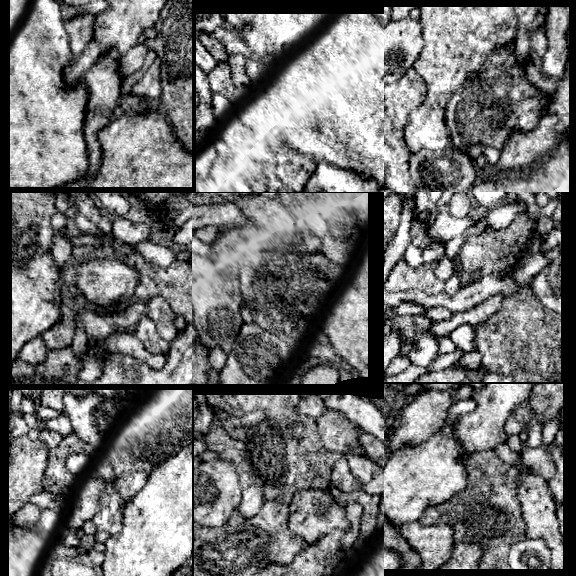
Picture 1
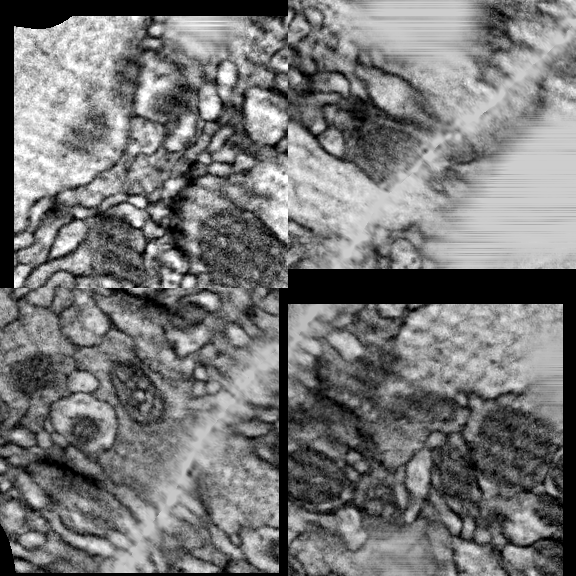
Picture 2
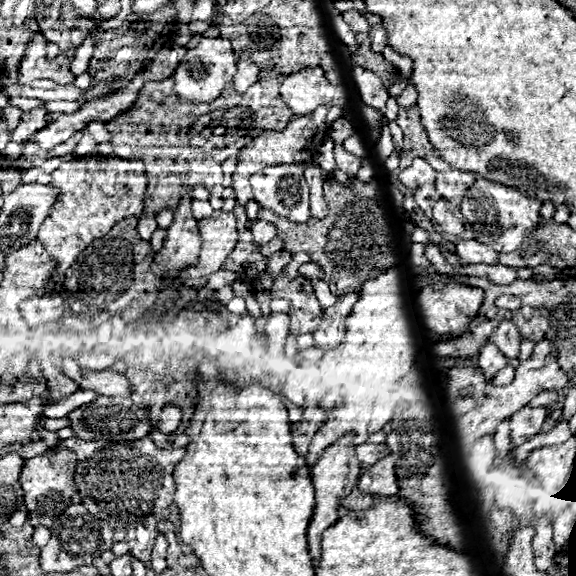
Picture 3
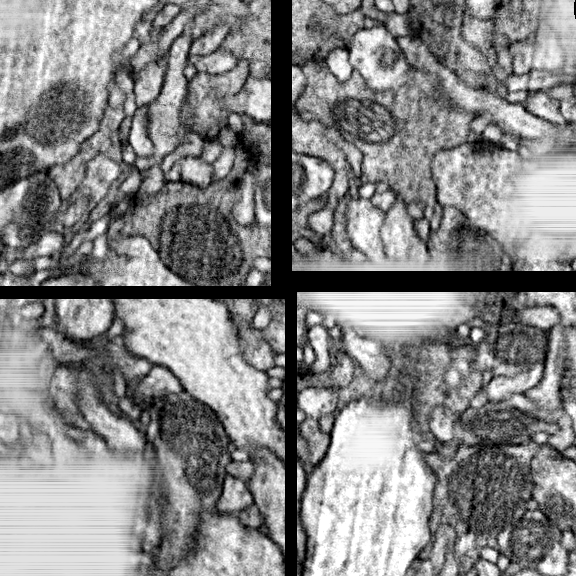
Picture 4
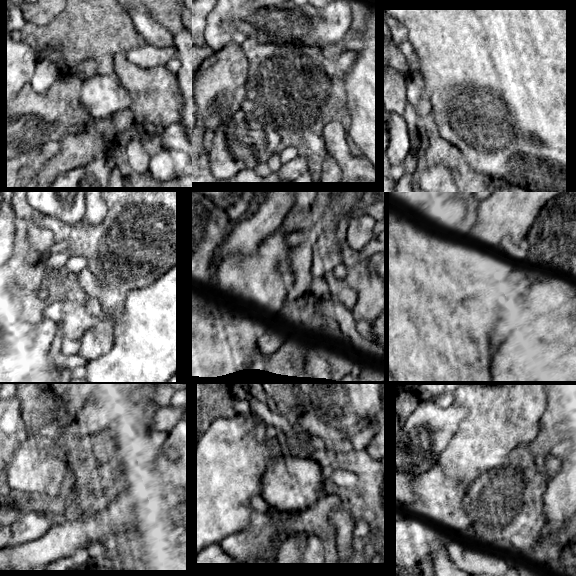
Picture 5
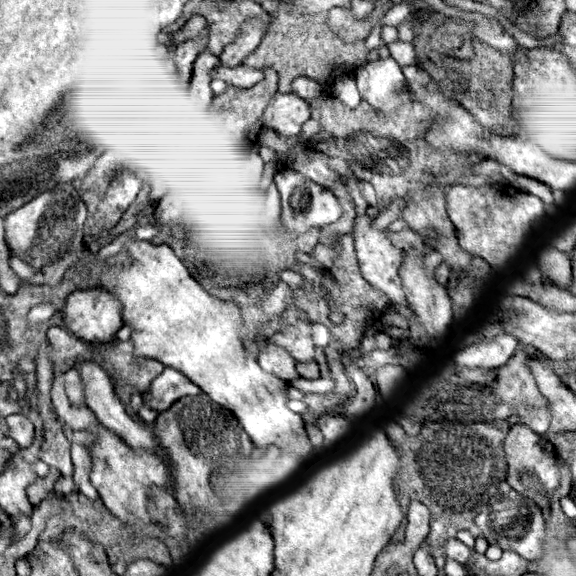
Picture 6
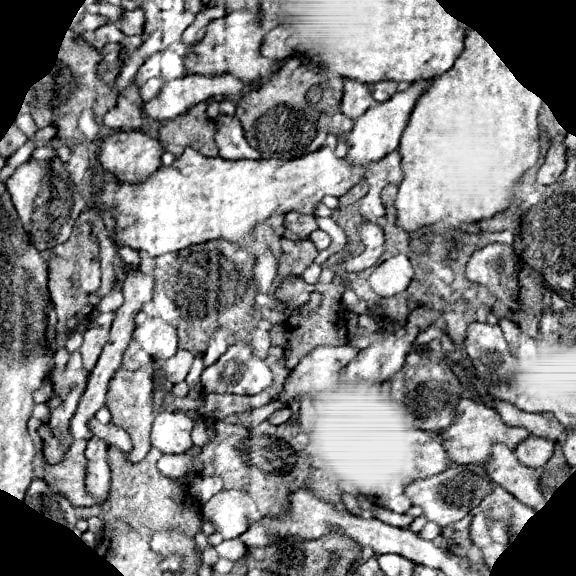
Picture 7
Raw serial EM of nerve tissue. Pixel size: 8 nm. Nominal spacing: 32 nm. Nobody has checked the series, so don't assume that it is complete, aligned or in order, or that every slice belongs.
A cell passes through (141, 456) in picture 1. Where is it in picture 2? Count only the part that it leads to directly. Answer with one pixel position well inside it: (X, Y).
(233, 256)

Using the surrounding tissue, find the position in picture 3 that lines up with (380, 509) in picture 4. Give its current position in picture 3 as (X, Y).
(231, 504)

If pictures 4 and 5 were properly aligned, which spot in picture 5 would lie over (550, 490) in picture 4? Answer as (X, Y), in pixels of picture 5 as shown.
(227, 91)

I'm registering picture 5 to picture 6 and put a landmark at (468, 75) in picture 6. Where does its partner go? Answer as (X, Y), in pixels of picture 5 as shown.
(115, 463)

